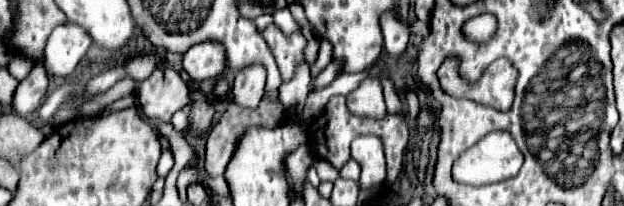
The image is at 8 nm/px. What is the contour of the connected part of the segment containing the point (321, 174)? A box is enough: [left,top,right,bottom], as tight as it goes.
[316,157,338,182]

